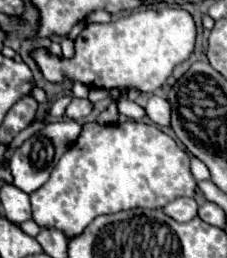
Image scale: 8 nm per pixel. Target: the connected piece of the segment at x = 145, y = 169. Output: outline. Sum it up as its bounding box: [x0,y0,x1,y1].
[32,120,198,238]

